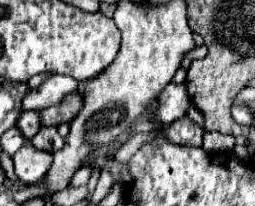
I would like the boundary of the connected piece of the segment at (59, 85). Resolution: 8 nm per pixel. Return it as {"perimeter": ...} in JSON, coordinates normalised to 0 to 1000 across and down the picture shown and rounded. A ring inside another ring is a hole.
{"perimeter":[[[200,364],[176,403],[161,403],[145,432],[129,432],[90,481],[90,539],[114,539],[114,529],[169,539],[216,500],[239,500],[247,461],[271,461],[294,442],[302,442],[294,383],[278,383],[263,364]]]}

